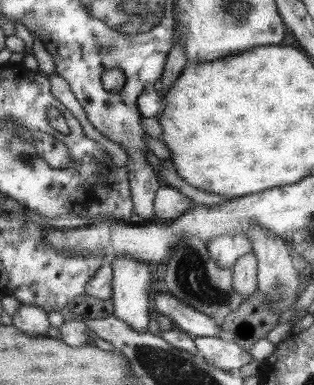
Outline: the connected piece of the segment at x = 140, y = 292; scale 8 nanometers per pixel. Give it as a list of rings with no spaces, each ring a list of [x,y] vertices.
[[[114,258],[113,298],[114,317],[124,321],[138,333],[148,332],[150,310],[148,310],[148,286],[150,275],[145,262],[133,258]]]

